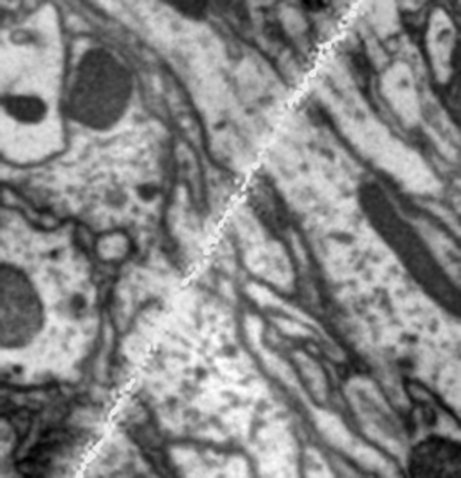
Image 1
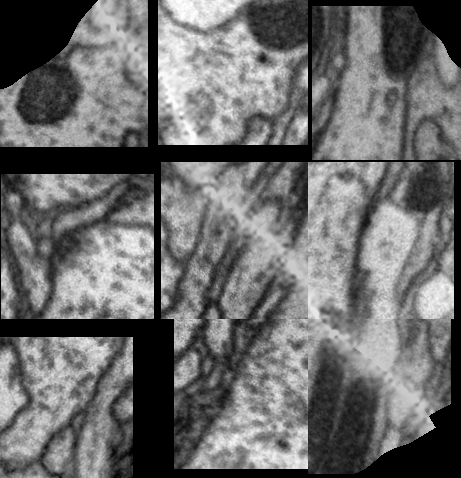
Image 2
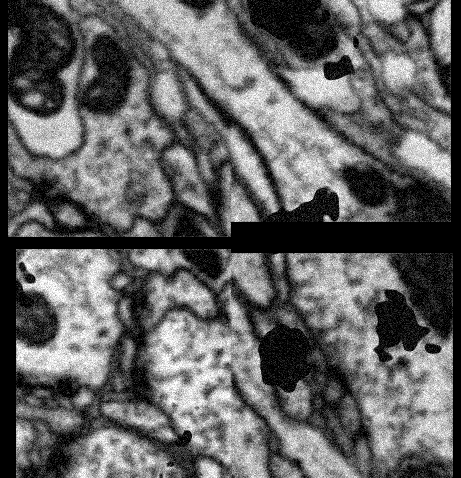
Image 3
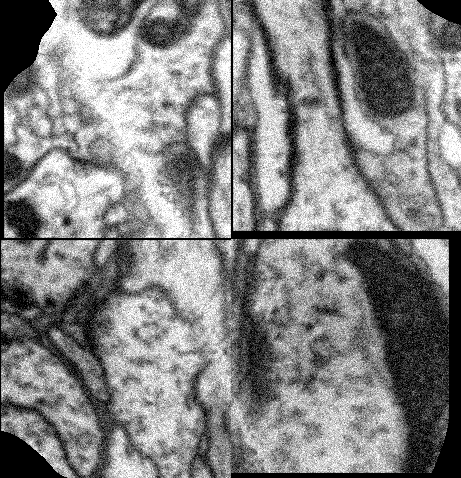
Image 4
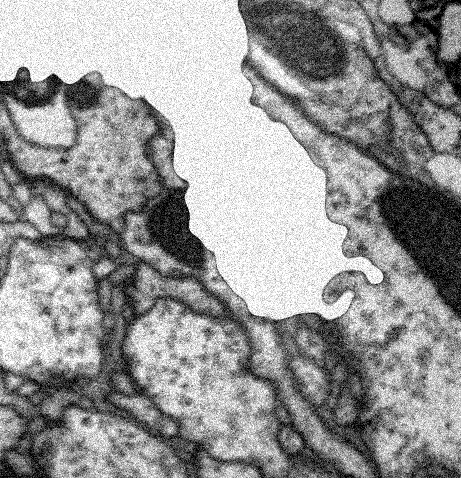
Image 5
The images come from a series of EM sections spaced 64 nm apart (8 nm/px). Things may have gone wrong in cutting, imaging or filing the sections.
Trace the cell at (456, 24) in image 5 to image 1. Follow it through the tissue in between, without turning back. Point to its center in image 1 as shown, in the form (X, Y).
(440, 36)

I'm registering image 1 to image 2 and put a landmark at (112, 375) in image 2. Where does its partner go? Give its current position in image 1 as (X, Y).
(275, 379)

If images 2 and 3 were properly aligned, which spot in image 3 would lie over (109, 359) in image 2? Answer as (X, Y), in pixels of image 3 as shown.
(240, 393)

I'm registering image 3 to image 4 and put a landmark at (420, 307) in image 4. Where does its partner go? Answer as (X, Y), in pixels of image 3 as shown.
(437, 210)

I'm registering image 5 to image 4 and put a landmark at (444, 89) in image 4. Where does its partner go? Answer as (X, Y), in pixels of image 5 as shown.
(370, 27)

